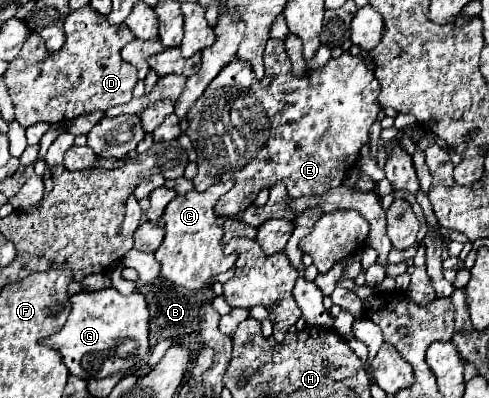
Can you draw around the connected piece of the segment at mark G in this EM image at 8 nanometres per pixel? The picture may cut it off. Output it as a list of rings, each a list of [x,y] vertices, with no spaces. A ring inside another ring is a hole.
[[[105,288],[99,292],[73,294],[69,302],[71,302],[71,314],[65,326],[59,332],[47,336],[43,342],[45,346],[61,354],[63,364],[73,376],[81,376],[83,380],[97,380],[117,372],[135,372],[145,364],[145,356],[149,354],[151,344],[149,344],[149,310],[147,310],[145,296],[141,292],[123,296],[115,288]]]

